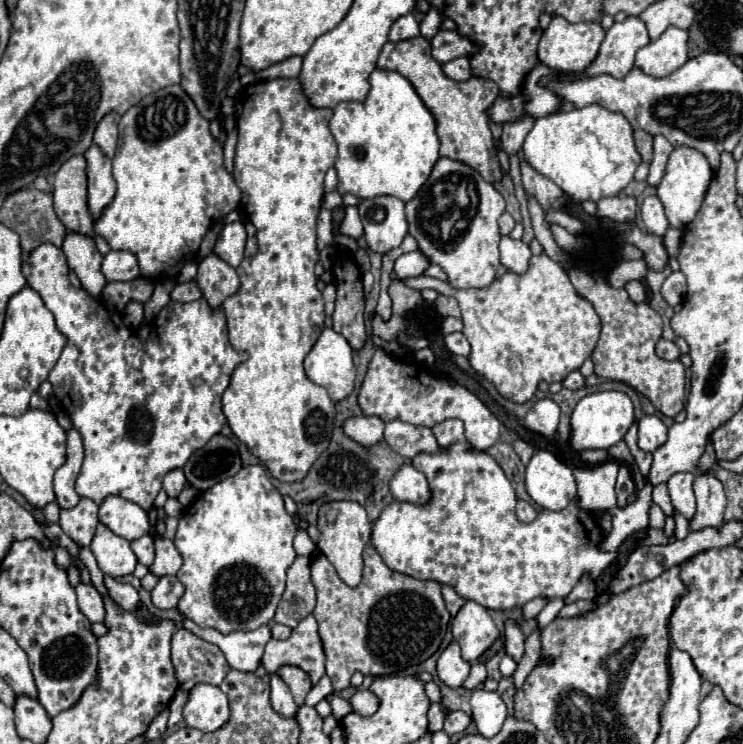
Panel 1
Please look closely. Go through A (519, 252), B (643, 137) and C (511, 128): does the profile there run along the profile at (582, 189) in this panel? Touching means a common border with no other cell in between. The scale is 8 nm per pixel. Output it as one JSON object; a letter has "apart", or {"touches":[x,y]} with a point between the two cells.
{"A":"apart","B":{"touches":[635,147]},"C":{"touches":[527,135]}}

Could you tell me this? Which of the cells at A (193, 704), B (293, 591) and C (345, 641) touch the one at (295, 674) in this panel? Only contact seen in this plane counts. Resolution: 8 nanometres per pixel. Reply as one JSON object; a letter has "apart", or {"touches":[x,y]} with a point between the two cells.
{"A":"apart","B":"apart","C":"apart"}

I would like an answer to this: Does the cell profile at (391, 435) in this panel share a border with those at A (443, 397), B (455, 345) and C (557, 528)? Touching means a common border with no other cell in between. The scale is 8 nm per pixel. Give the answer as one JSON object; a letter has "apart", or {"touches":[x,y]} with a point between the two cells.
{"A":{"touches":[409,423]},"B":"apart","C":{"touches":[433,453]}}

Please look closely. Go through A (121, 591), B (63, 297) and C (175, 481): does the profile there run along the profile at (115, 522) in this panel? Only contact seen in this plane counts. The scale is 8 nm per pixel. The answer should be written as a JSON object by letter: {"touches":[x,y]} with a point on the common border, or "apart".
{"A":"apart","B":{"touches":[125,499]},"C":"apart"}

